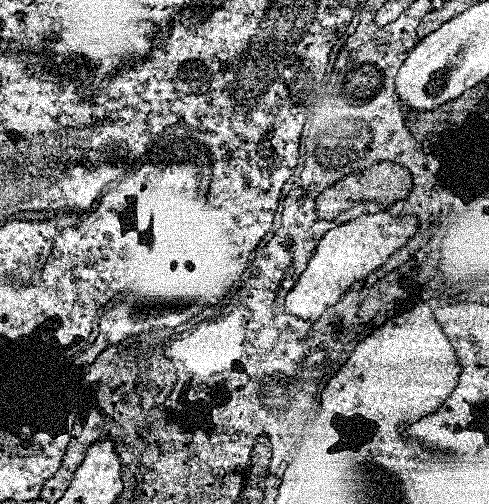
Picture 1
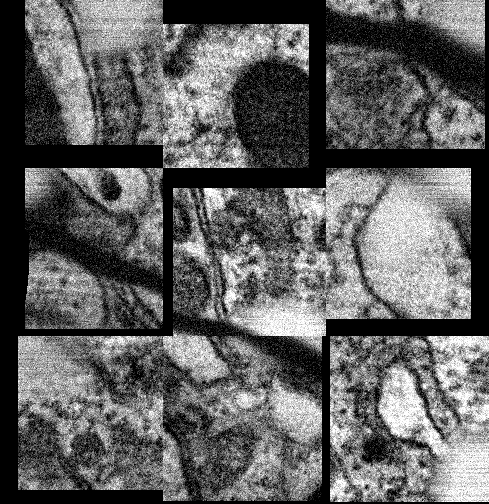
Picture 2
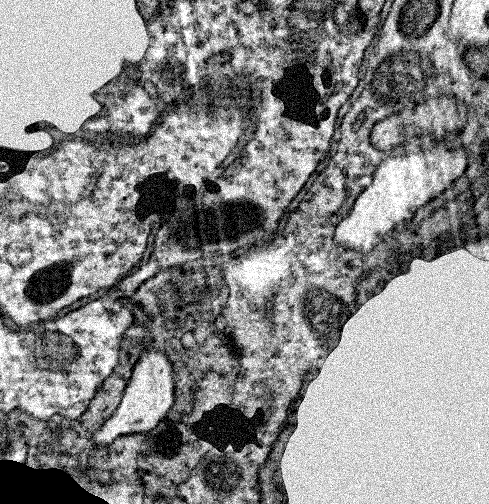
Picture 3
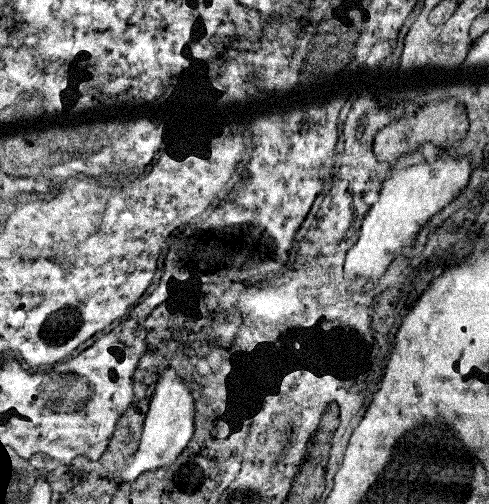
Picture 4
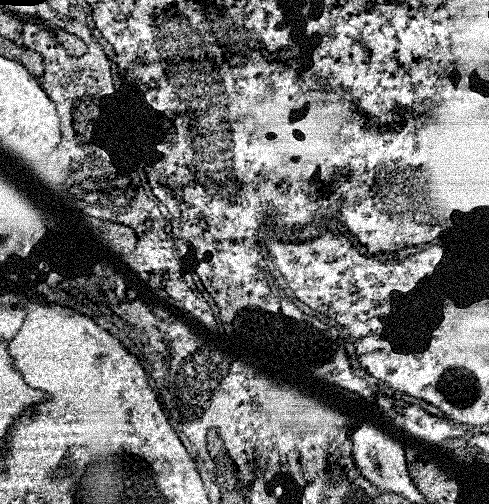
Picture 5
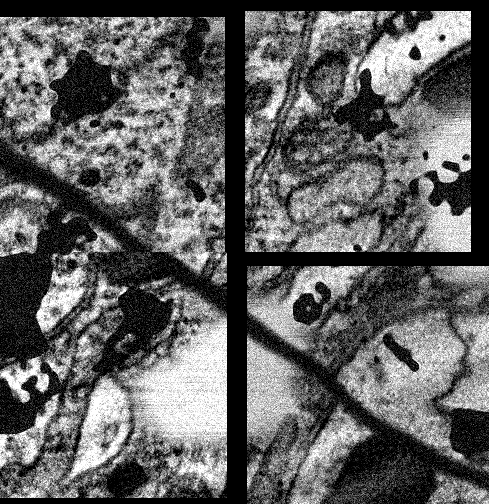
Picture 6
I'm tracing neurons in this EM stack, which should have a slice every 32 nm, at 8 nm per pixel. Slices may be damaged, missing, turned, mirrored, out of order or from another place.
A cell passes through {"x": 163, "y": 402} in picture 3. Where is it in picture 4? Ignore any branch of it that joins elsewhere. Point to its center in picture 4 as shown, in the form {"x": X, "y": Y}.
{"x": 168, "y": 426}

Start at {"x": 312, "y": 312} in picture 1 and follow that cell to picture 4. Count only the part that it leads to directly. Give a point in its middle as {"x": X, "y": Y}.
{"x": 408, "y": 199}

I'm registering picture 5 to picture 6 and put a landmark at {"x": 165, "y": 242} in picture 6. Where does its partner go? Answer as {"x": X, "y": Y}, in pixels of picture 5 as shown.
{"x": 252, "y": 268}

